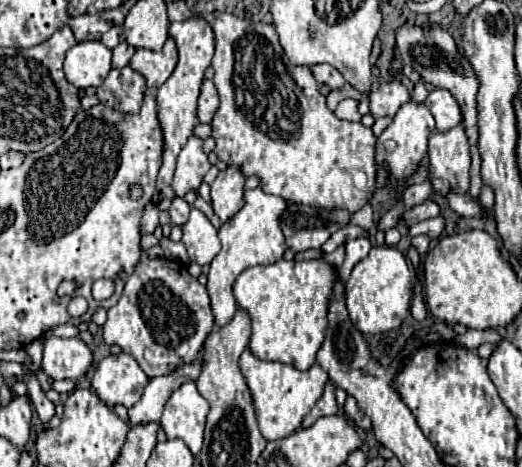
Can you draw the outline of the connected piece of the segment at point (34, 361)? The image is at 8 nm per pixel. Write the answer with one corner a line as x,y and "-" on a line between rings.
33,341
31,345
27,345
27,353
29,353
29,361
31,361
31,367
37,371
39,365
41,365
41,351
43,351
43,343
39,341

